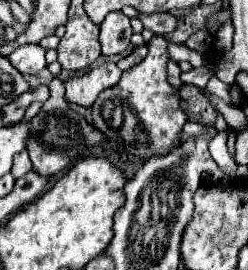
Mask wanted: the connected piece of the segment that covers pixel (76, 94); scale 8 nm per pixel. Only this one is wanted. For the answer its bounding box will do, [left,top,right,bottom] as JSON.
[64,62,120,106]

